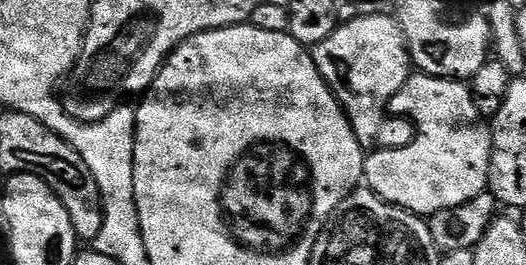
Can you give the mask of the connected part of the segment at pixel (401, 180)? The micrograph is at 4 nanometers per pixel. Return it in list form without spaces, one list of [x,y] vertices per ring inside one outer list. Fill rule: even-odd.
[[[411,75],[406,85],[392,98],[389,111],[398,116],[407,116],[418,127],[411,144],[374,150],[364,160],[364,184],[374,193],[398,208],[407,208],[416,216],[429,218],[433,212],[448,210],[452,206],[464,206],[482,192],[490,182],[490,155],[492,138],[490,124],[476,110],[469,87],[460,80],[445,80],[439,76]]]

